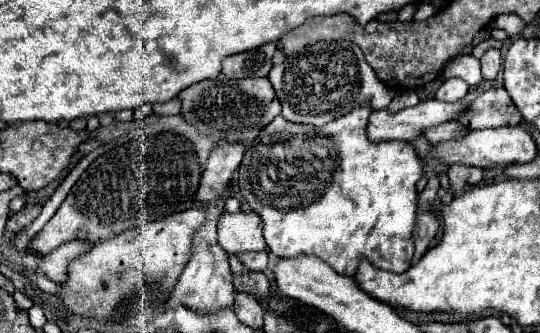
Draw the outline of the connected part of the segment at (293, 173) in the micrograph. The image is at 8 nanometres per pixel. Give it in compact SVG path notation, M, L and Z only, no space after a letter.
M363 102L343 118L321 128L293 124L277 116L247 148L239 166L237 184L243 198L263 218L263 236L269 252L279 258L317 256L343 276L353 276L363 258L375 268L395 274L409 268L415 250L413 228L417 224L415 186L423 176L425 164L409 142L371 142L367 138L367 124L373 112L369 102Z

